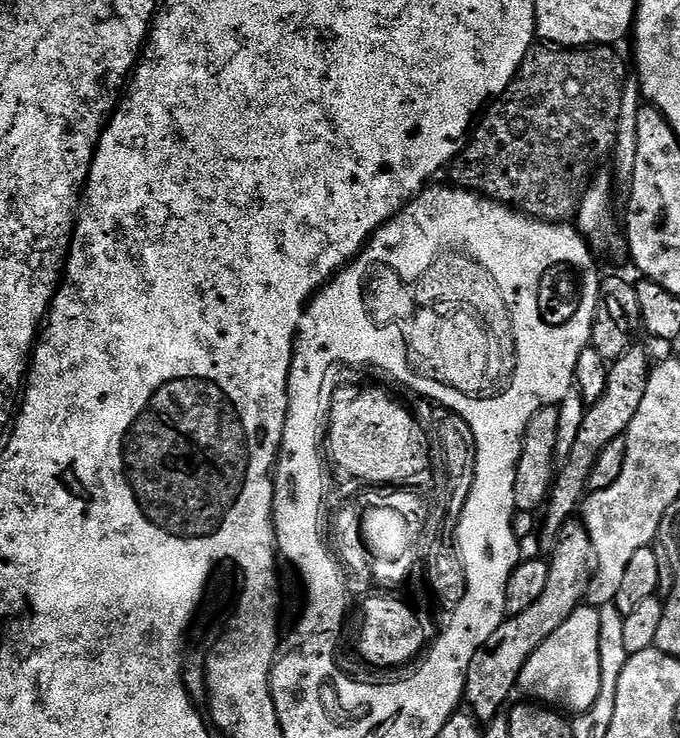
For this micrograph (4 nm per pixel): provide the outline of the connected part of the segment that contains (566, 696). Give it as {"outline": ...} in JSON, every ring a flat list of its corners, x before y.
{"outline":[[591,606,576,608,574,614,570,614,570,618,566,618,566,622,562,622,562,626,558,626,558,630,554,630,554,634,547,636,542,646,530,654,520,672,519,691,524,691,528,695,525,697,533,701,568,714,588,712,602,686,599,637,599,611]]}

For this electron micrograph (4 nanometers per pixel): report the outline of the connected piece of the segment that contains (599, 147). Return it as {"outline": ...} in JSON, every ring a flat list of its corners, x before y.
{"outline":[[543,42,533,43,526,58,522,58,510,86,491,101,479,117,468,143,451,169,451,183,515,208,533,220,547,220,550,224,571,221,580,211,580,200,590,186,597,171,595,168,616,151,624,83,630,78,629,65,628,68,624,65,623,58,616,51,612,46,569,50]]}

